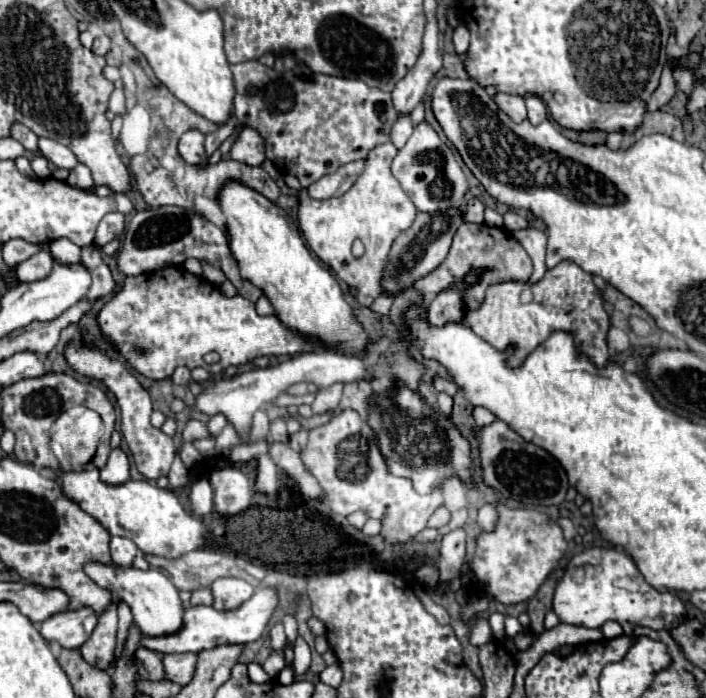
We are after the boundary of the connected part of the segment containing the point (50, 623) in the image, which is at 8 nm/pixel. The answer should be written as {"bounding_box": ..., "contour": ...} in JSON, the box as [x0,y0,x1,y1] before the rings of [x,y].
{"bounding_box":[39,608,99,648],"contour":[[[91,608],[65,610],[39,626],[39,632],[45,640],[57,642],[61,648],[79,648],[99,624],[99,616]]]}

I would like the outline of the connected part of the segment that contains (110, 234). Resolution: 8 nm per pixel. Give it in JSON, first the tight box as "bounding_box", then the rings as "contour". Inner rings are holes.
{"bounding_box":[95,212,125,248],"contour":[[[119,212],[105,214],[105,218],[99,222],[95,244],[101,248],[101,246],[105,246],[107,242],[111,242],[113,238],[121,236],[123,230],[125,230],[125,216],[123,216],[123,214],[119,214]]]}

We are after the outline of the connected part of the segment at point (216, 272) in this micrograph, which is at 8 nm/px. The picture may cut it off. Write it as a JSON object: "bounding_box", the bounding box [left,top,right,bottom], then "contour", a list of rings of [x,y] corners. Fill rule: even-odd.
{"bounding_box":[201,261,226,286],"contour":[[[202,261],[201,265],[203,268],[202,277],[209,283],[215,286],[220,286],[226,280],[224,273],[220,269],[205,261]]]}

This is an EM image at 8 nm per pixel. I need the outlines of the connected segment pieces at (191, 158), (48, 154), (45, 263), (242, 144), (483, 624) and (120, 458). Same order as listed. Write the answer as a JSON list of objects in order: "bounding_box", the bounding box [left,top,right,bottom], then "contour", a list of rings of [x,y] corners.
[{"bounding_box":[179,130,205,165],"contour":[[[189,130],[179,140],[179,154],[185,162],[191,165],[201,164],[205,160],[205,148],[203,148],[205,134],[199,130]]]},{"bounding_box":[39,138,79,170],"contour":[[[39,138],[39,150],[41,150],[41,154],[49,162],[53,162],[59,168],[73,170],[79,164],[77,158],[75,158],[75,154],[67,146],[63,146],[63,144],[59,144],[59,142],[51,140],[51,138]]]},{"bounding_box":[15,250,53,282],"contour":[[[39,250],[37,254],[33,254],[31,258],[19,262],[15,266],[17,278],[19,282],[33,282],[33,280],[43,280],[49,276],[53,266],[53,258],[47,250]]]},{"bounding_box":[229,126,265,166],"contour":[[[241,126],[239,136],[233,142],[229,156],[233,160],[239,160],[251,166],[259,166],[265,160],[265,146],[263,146],[261,134],[251,126]]]},{"bounding_box":[469,618,493,644],"contour":[[[475,618],[471,622],[471,634],[469,634],[469,642],[471,644],[485,644],[493,638],[493,632],[491,632],[491,626],[485,618]]]},{"bounding_box":[101,448,129,484],"contour":[[[121,448],[111,450],[107,464],[101,468],[101,480],[107,484],[123,484],[129,480],[129,460]]]}]

